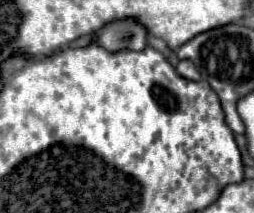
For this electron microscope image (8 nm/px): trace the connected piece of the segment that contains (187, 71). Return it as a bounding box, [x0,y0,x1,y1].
[177,61,201,81]

